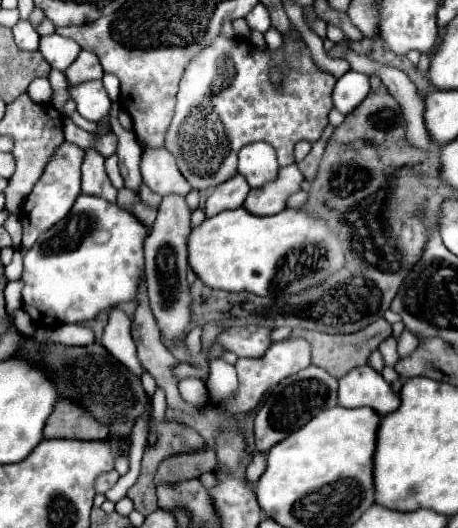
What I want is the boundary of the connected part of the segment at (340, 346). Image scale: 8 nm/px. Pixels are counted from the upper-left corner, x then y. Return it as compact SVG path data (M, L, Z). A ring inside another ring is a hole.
M378 319L374 321L370 327L364 327L362 331L350 333L350 335L328 335L328 333L320 333L320 331L308 331L308 329L294 329L290 333L292 339L302 337L312 345L312 363L322 367L324 371L328 371L330 375L334 375L336 379L346 375L352 367L360 367L368 361L370 353L378 349L378 345L388 339L392 335L392 327L386 319Z

